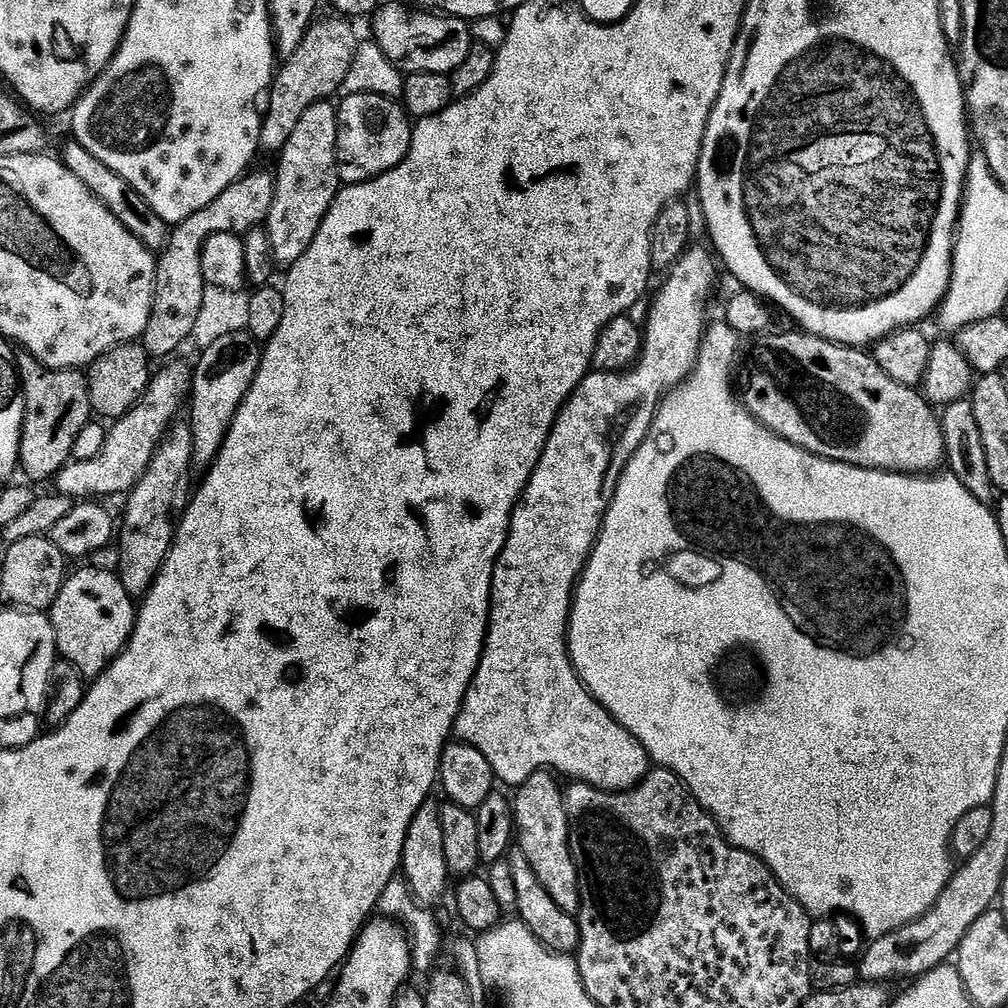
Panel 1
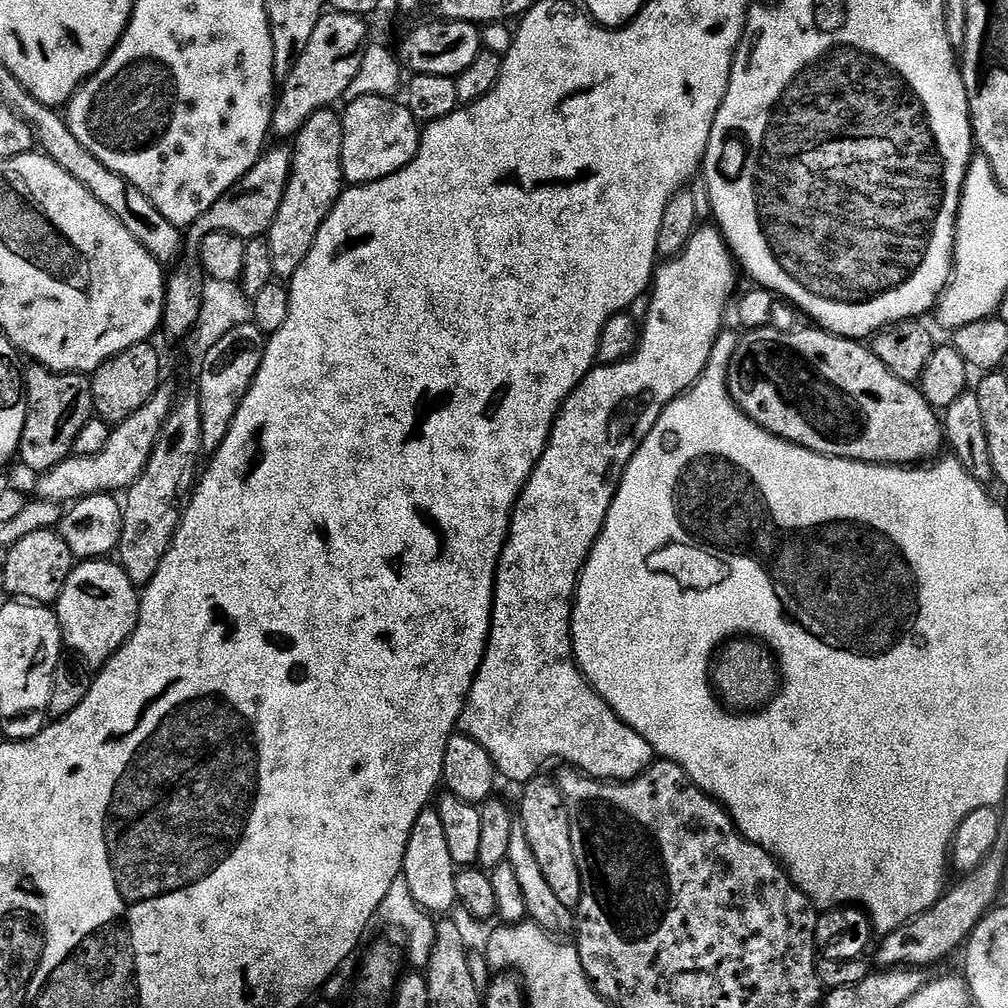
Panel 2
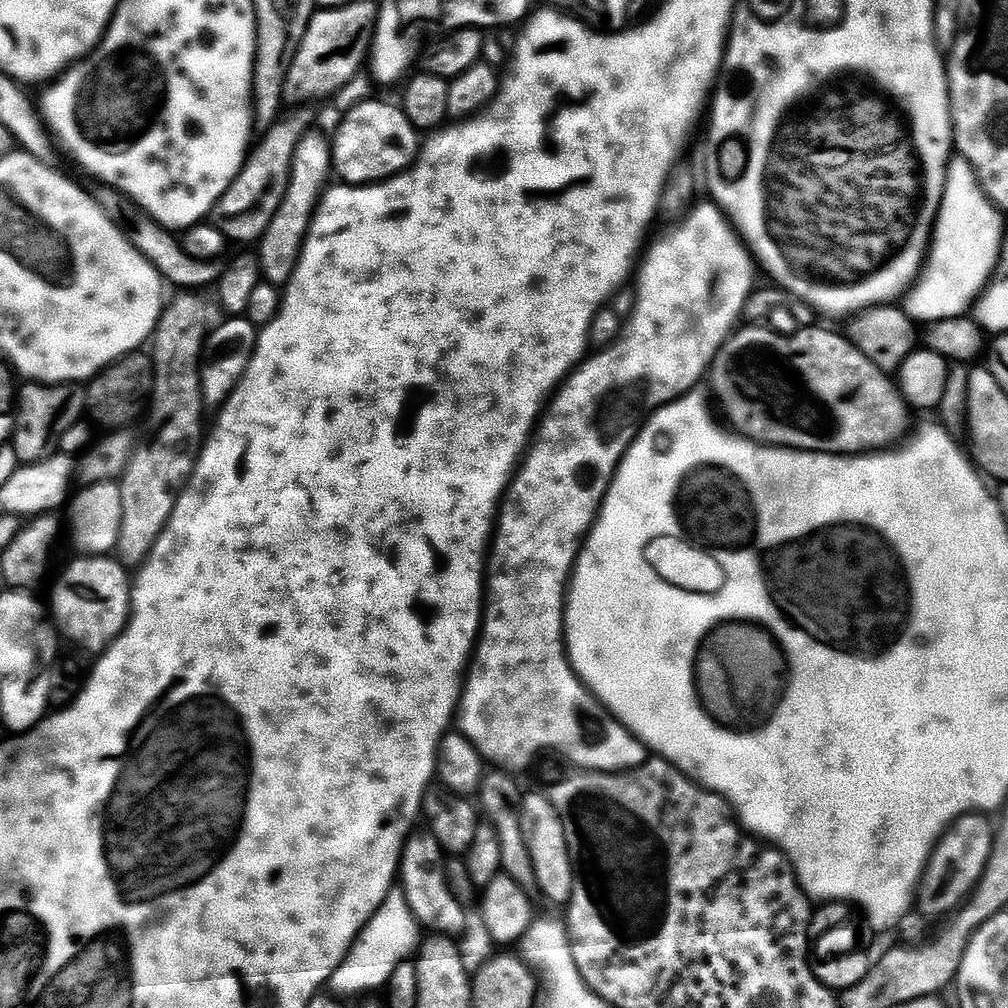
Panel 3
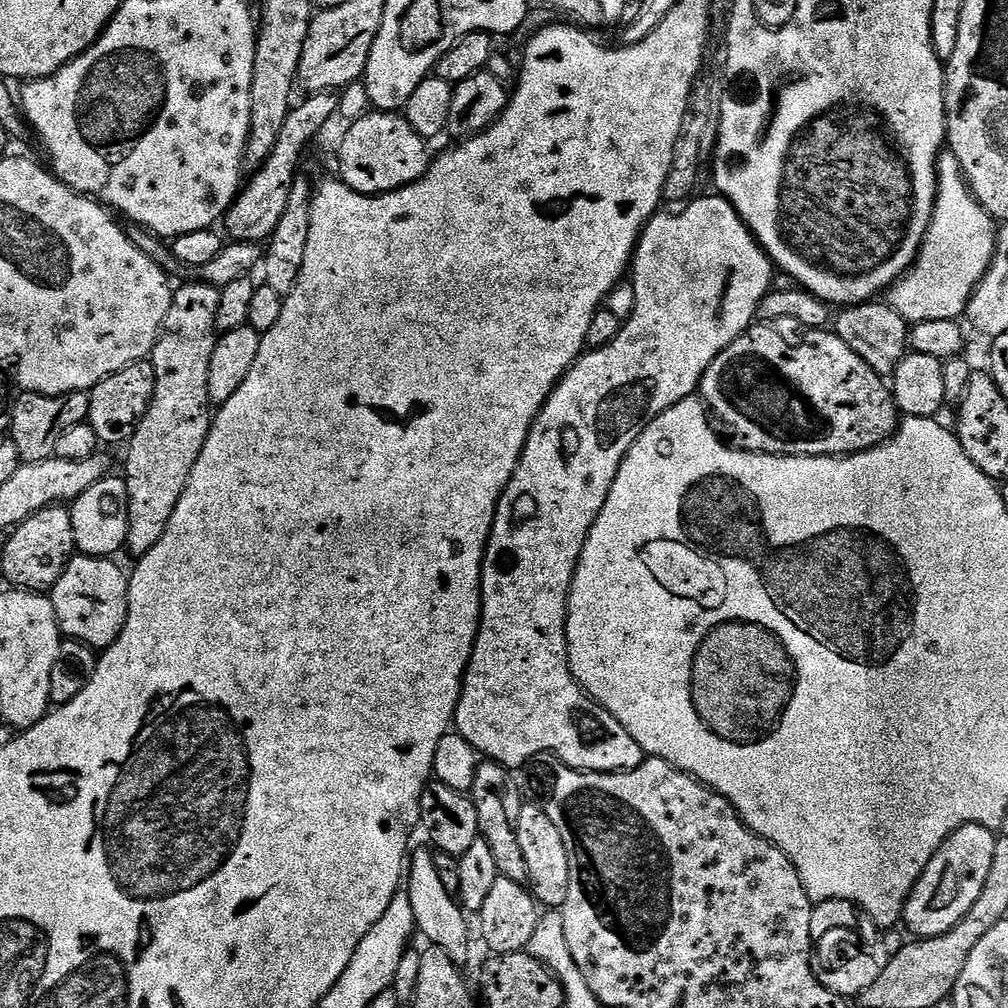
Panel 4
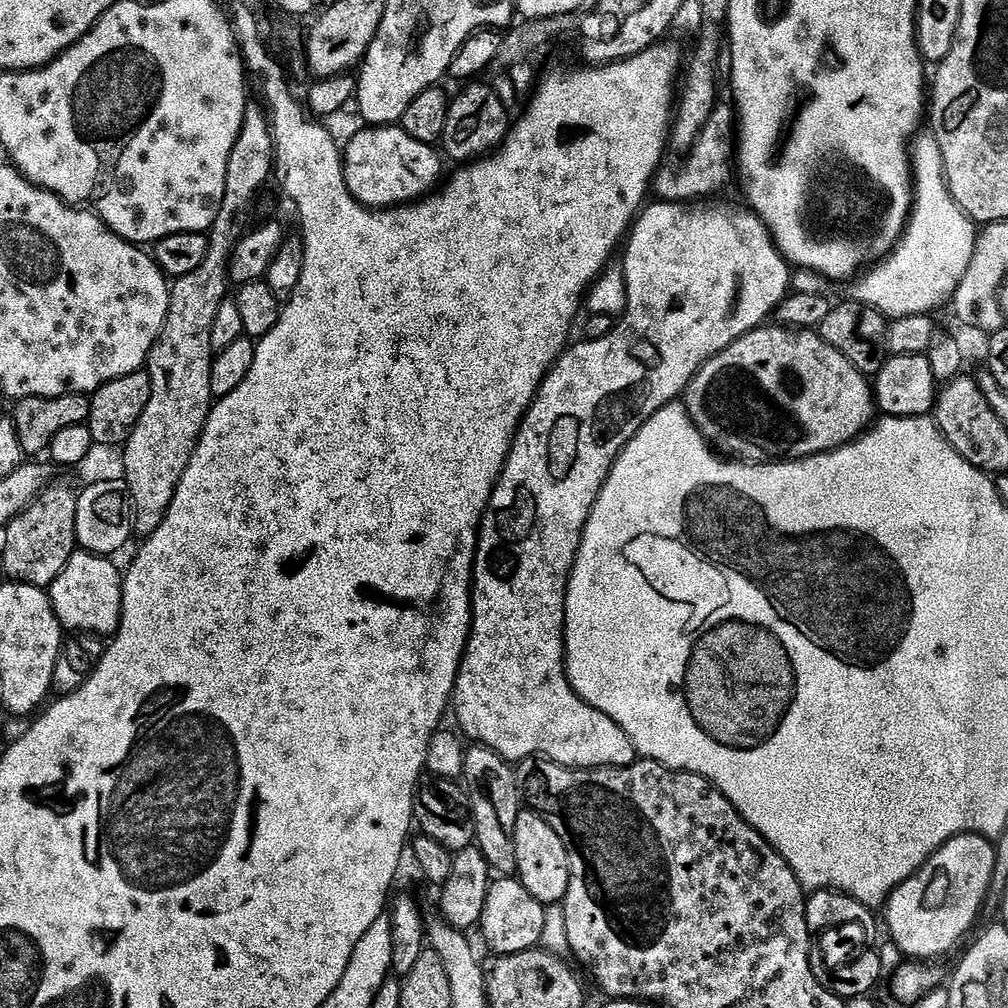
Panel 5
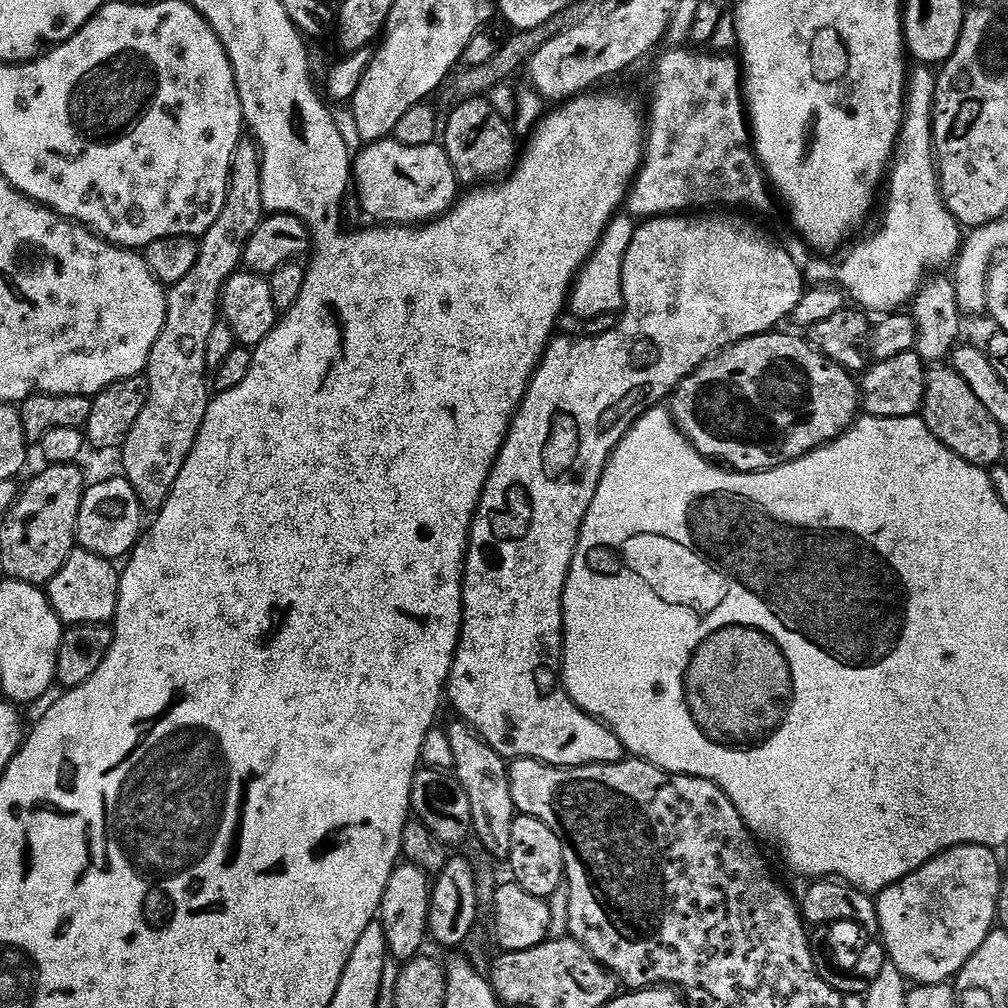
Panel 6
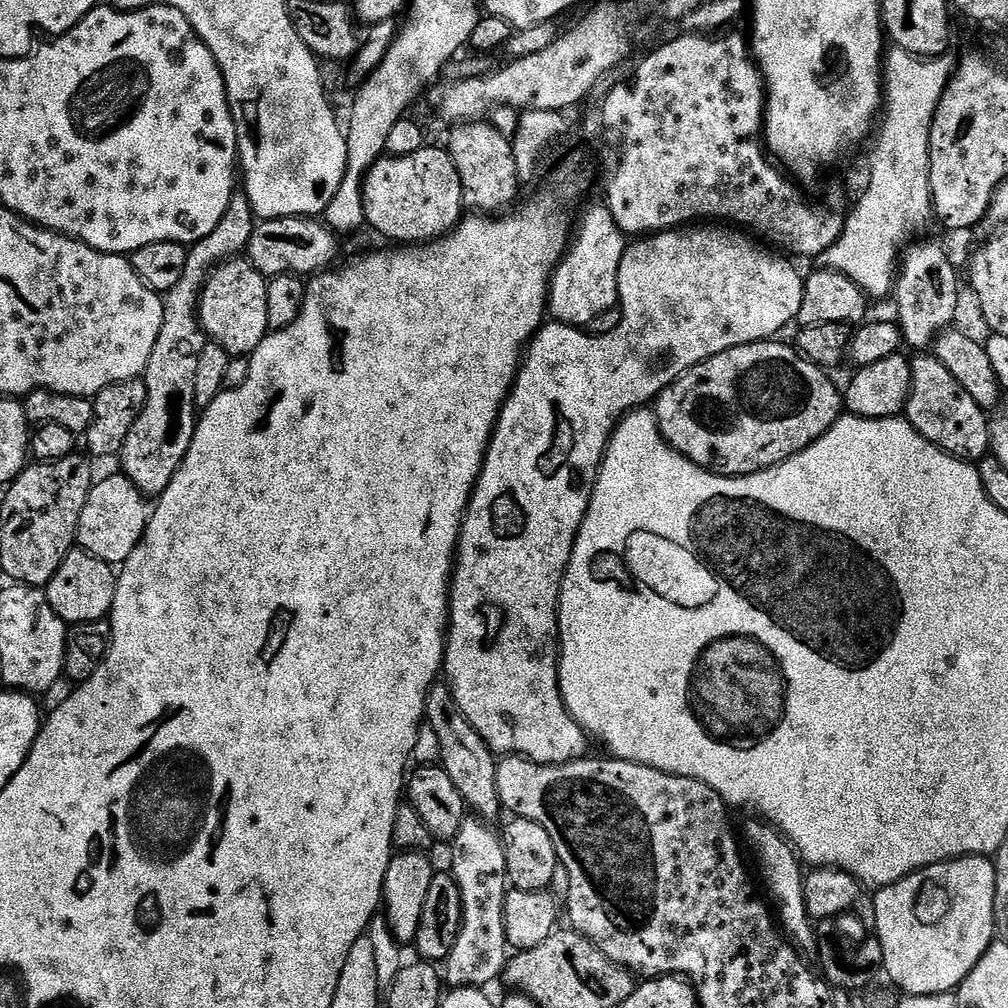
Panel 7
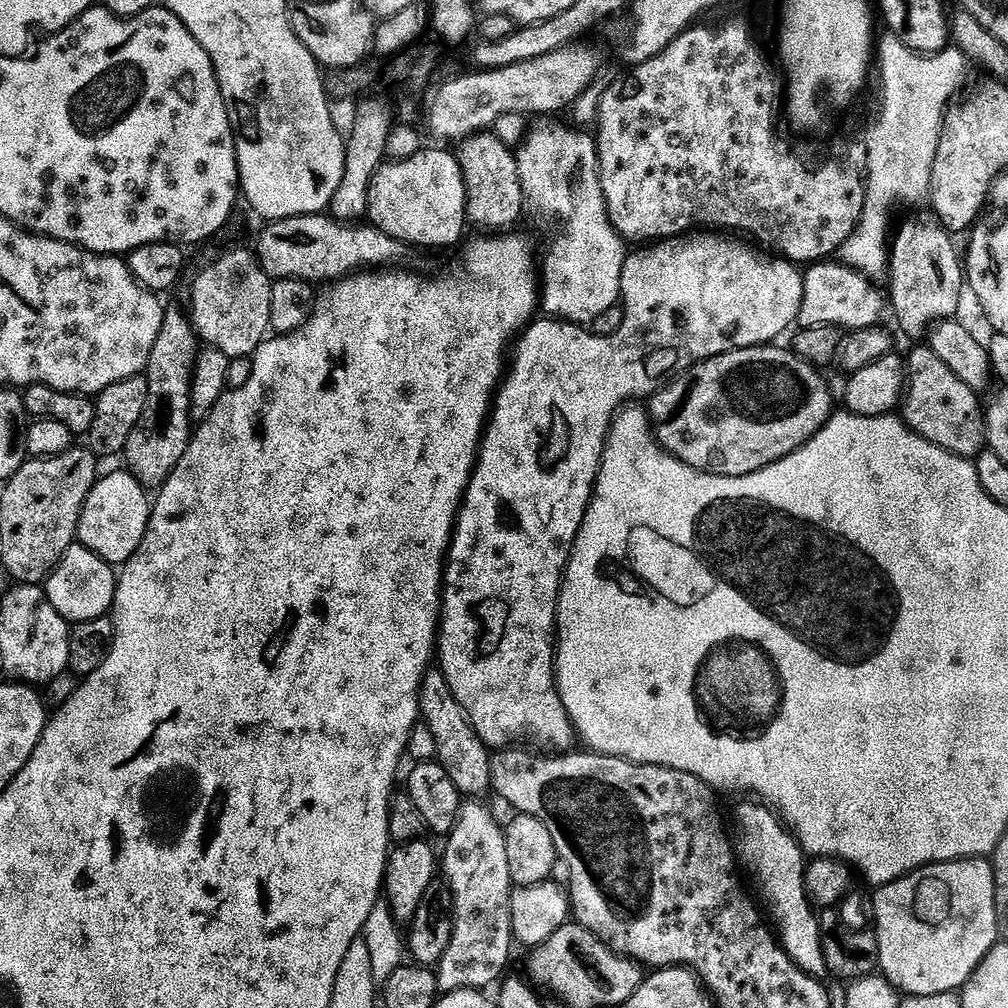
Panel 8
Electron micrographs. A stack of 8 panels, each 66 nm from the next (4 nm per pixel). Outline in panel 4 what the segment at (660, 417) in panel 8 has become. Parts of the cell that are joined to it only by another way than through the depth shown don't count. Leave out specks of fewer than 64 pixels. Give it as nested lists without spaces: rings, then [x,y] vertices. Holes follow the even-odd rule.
[[[753,326],[743,332],[726,350],[722,350],[714,358],[712,367],[700,380],[698,389],[705,405],[716,404],[716,412],[732,427],[736,435],[735,443],[743,446],[749,452],[766,452],[770,456],[847,456],[853,452],[864,452],[867,448],[876,448],[895,433],[898,427],[898,405],[891,387],[886,385],[885,377],[880,376],[842,338],[838,338],[832,330],[812,330],[801,344],[791,344],[780,332],[775,332],[772,326]]]

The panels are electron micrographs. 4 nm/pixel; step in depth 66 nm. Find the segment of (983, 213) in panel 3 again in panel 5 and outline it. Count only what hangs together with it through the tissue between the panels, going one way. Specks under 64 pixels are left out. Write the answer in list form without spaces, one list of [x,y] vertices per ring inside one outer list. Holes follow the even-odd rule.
[[[917,135],[910,148],[913,170],[913,201],[908,225],[904,228],[904,235],[900,237],[900,243],[884,257],[882,262],[869,267],[863,275],[853,279],[849,285],[851,288],[846,293],[849,299],[876,308],[888,320],[929,315],[943,303],[945,305],[955,295],[957,286],[960,285],[965,276],[976,249],[977,225],[950,195],[944,175],[943,154],[941,154],[935,135],[924,135]]]

